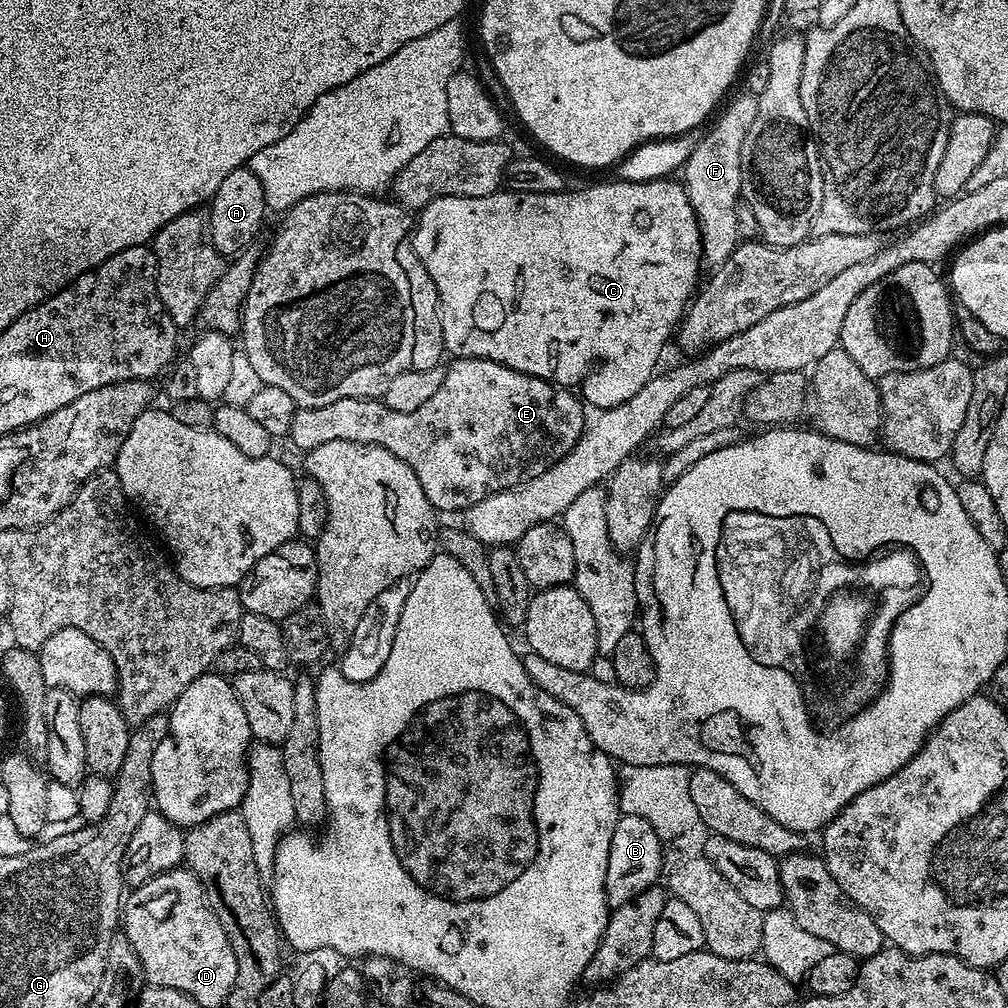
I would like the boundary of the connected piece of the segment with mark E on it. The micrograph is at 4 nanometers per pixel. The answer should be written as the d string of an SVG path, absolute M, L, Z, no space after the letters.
M456 358L451 363L447 365L442 386L438 386L438 391L423 406L418 406L418 410L390 410L380 398L338 398L338 402L330 402L326 406L297 407L287 439L292 440L293 446L300 448L301 453L314 450L314 446L323 446L325 442L373 444L390 450L394 458L402 458L402 462L414 470L414 478L422 482L422 490L426 490L426 498L437 513L460 514L490 494L524 484L542 474L549 466L557 464L583 434L586 427L585 405L577 393L577 397L572 393L575 391L552 384L549 380L510 370L510 366L502 366L493 360Z

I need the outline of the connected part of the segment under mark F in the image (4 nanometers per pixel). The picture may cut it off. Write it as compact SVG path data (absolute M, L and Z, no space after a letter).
M755 95L740 96L737 100L727 101L728 109L721 111L715 117L716 125L705 131L697 148L693 150L682 167L682 183L684 192L688 196L690 206L696 215L696 221L700 223L700 246L702 260L705 265L719 266L730 258L730 254L736 249L738 243L737 219L734 218L734 210L742 197L740 195L740 155L742 154L742 142L746 142L746 134L750 131L750 125L754 122L754 114L758 114L758 99Z

